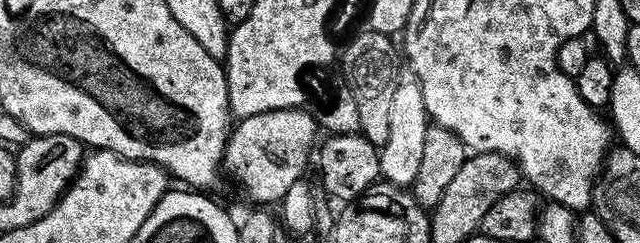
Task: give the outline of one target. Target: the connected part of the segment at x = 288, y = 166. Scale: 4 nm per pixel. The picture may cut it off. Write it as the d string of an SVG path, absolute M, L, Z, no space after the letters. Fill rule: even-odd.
M299 107L267 110L239 120L229 132L224 150L225 172L232 171L240 187L256 205L279 204L290 185L305 178L310 151L314 149L318 126L309 110Z

